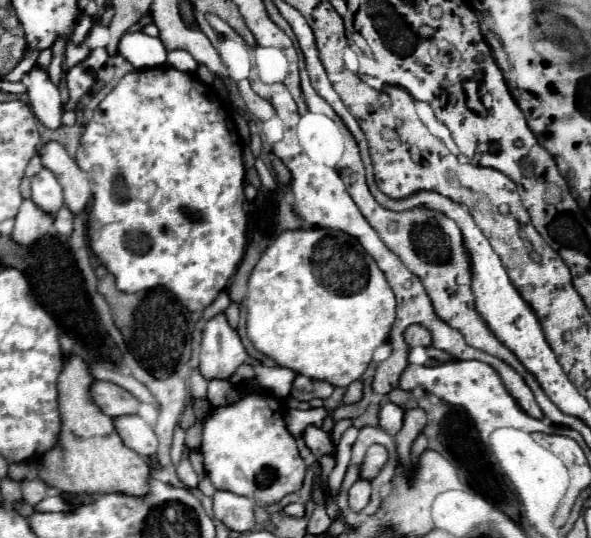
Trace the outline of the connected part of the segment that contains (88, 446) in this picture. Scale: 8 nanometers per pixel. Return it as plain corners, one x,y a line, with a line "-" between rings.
80,355
66,359
58,377
58,407
60,407
60,433
54,449
46,451
38,463
38,477
62,493
126,493
144,497
148,493
150,467
148,463
118,437
112,417
104,415
90,397
92,375

